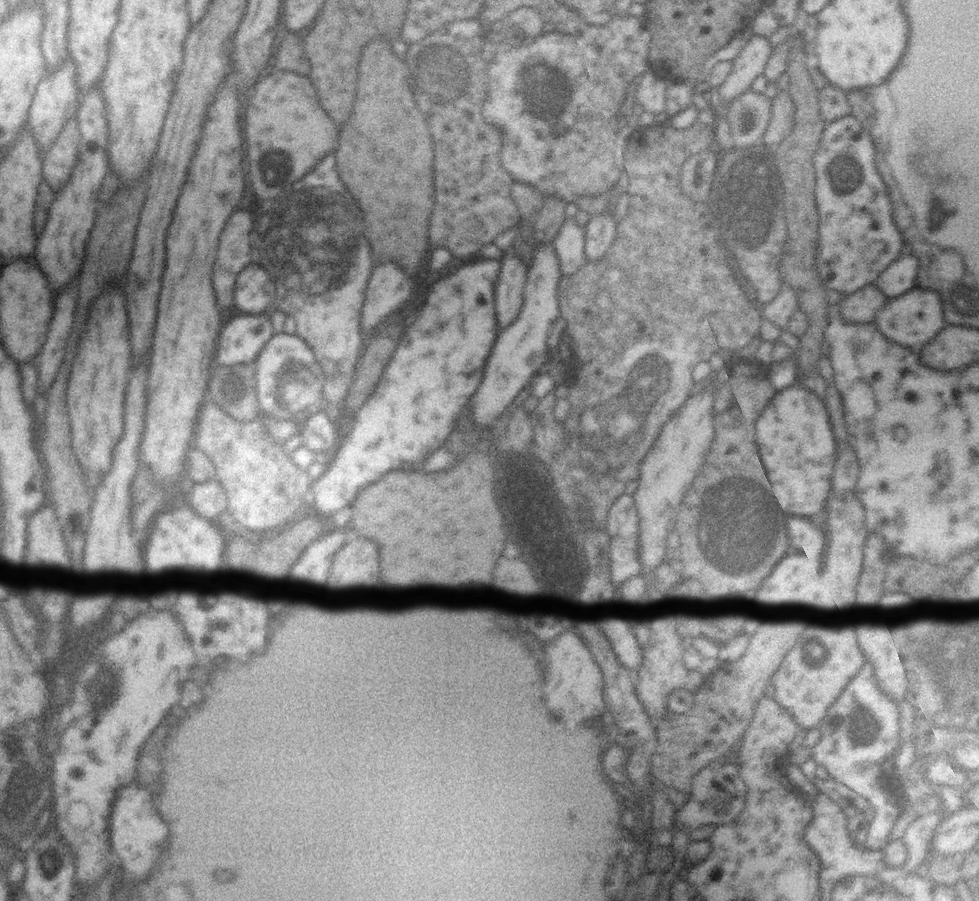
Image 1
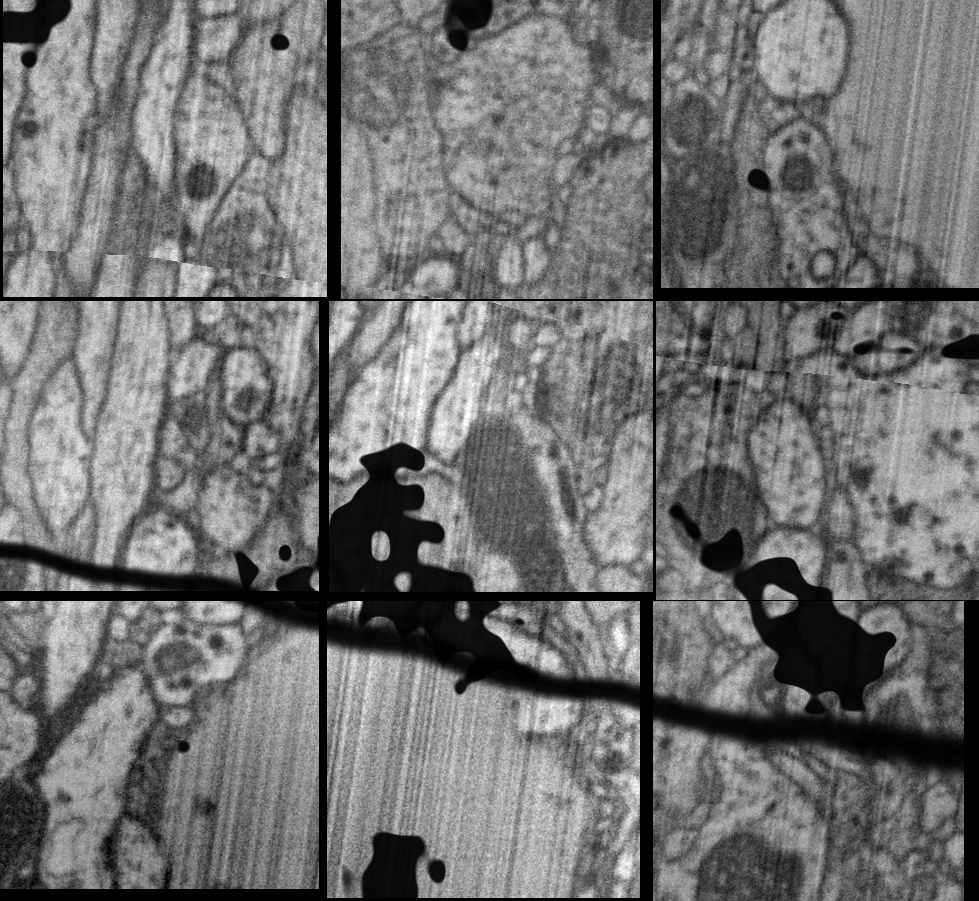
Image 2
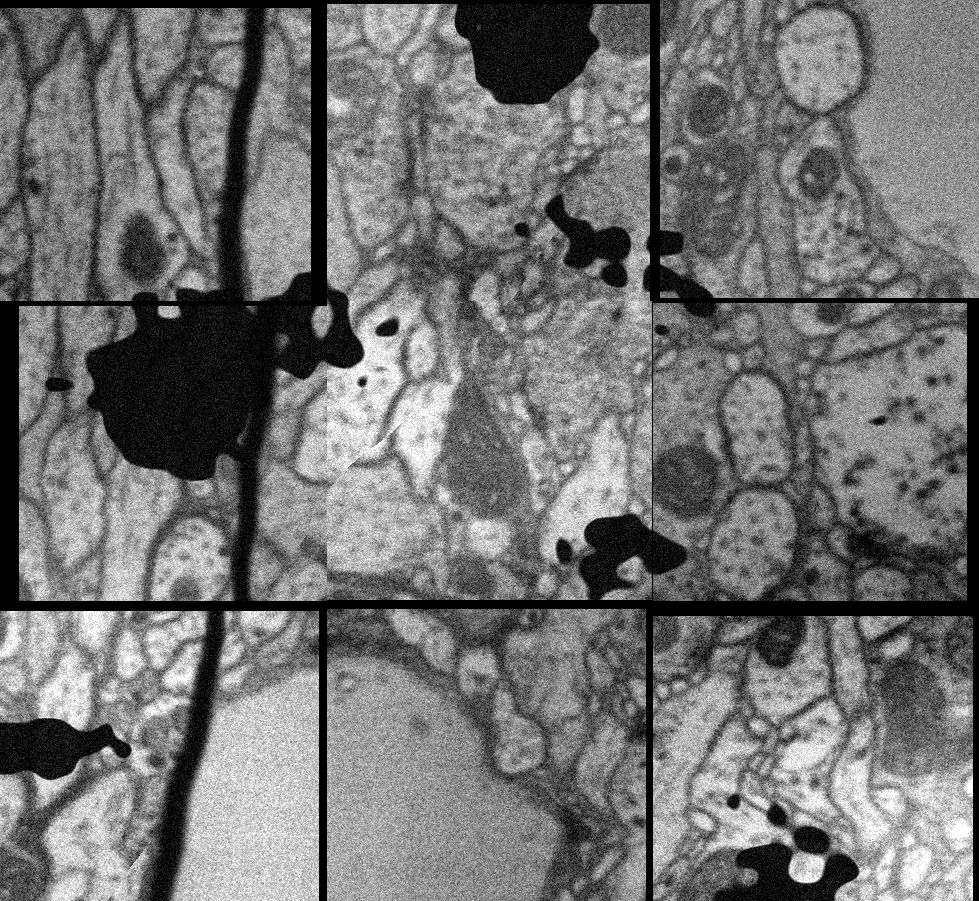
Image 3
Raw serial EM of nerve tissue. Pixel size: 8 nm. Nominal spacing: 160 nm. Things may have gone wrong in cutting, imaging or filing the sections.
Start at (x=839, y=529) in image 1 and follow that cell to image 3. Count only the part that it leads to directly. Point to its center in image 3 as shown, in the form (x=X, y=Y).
(x=828, y=580)

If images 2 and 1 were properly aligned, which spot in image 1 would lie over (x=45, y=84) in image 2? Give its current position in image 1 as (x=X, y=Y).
(x=126, y=57)

